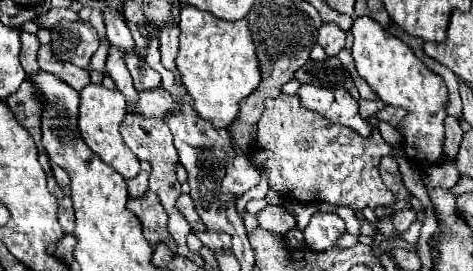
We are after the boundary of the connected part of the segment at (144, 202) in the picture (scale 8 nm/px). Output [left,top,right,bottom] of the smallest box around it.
[128,192,172,246]

